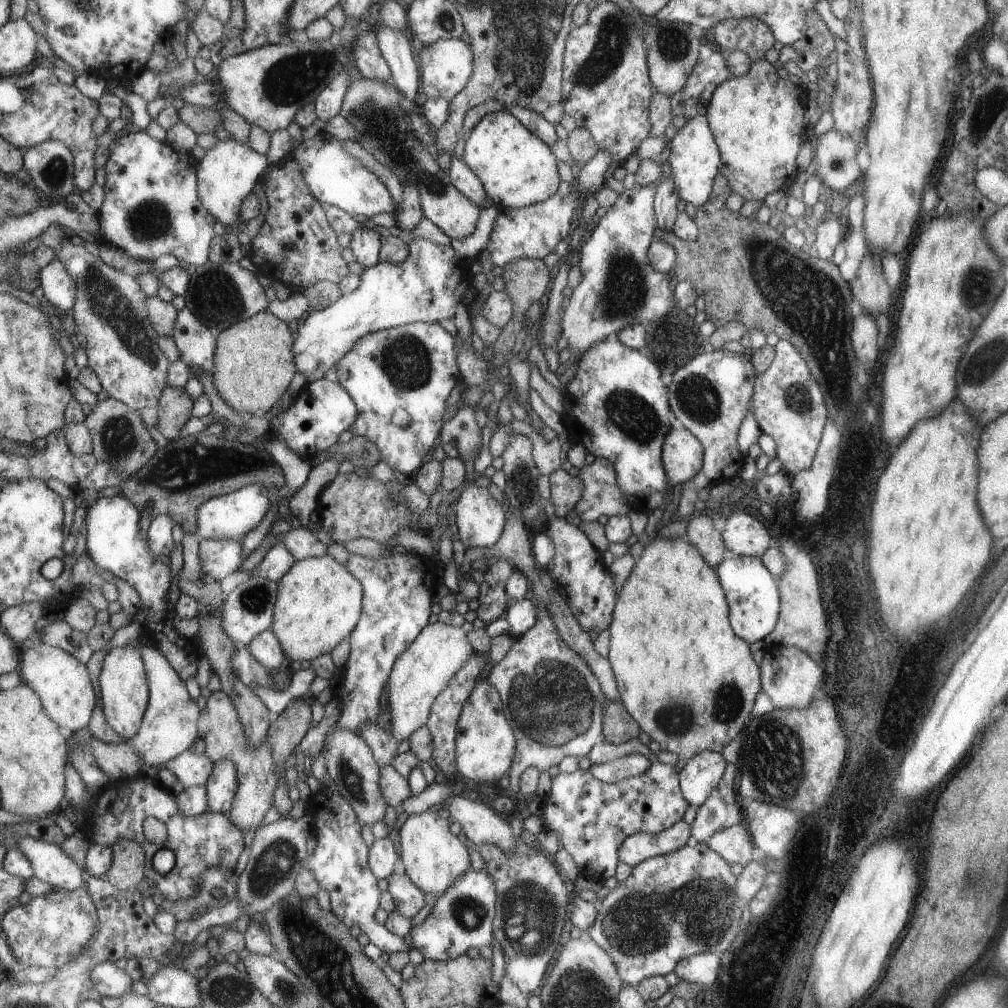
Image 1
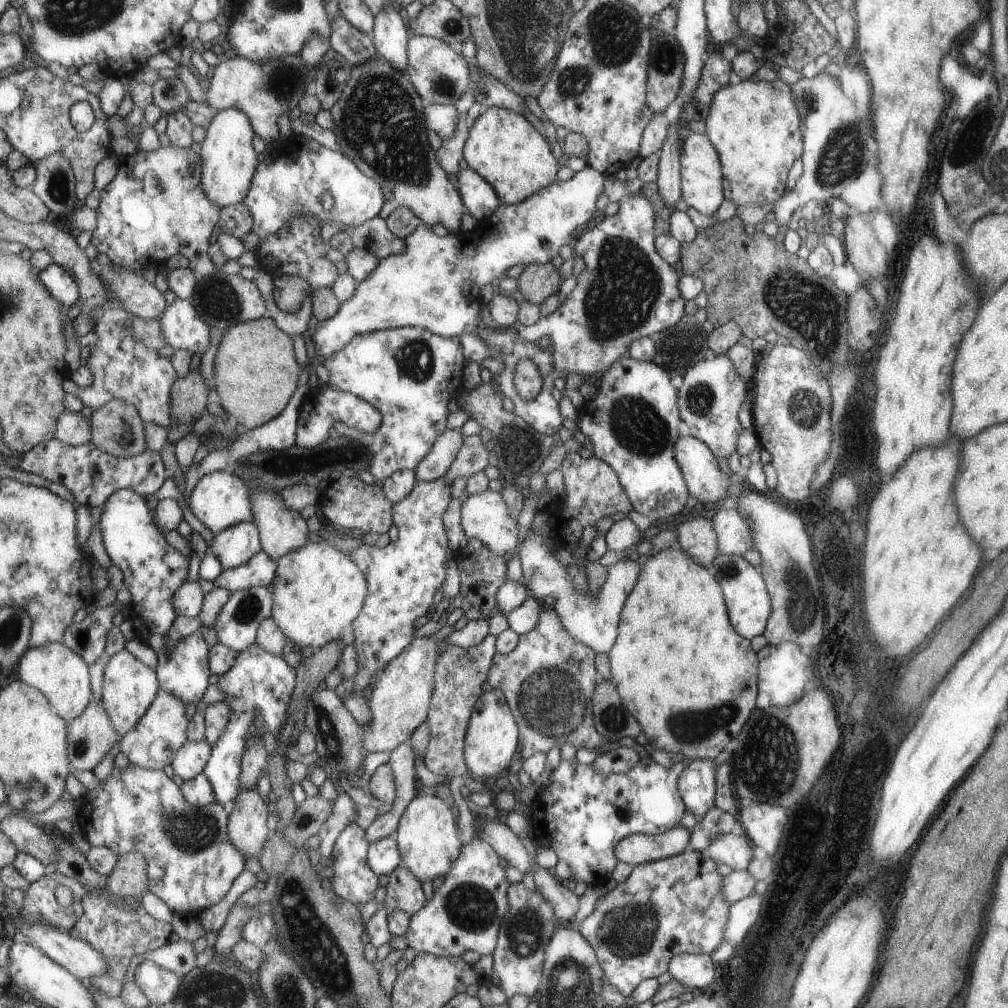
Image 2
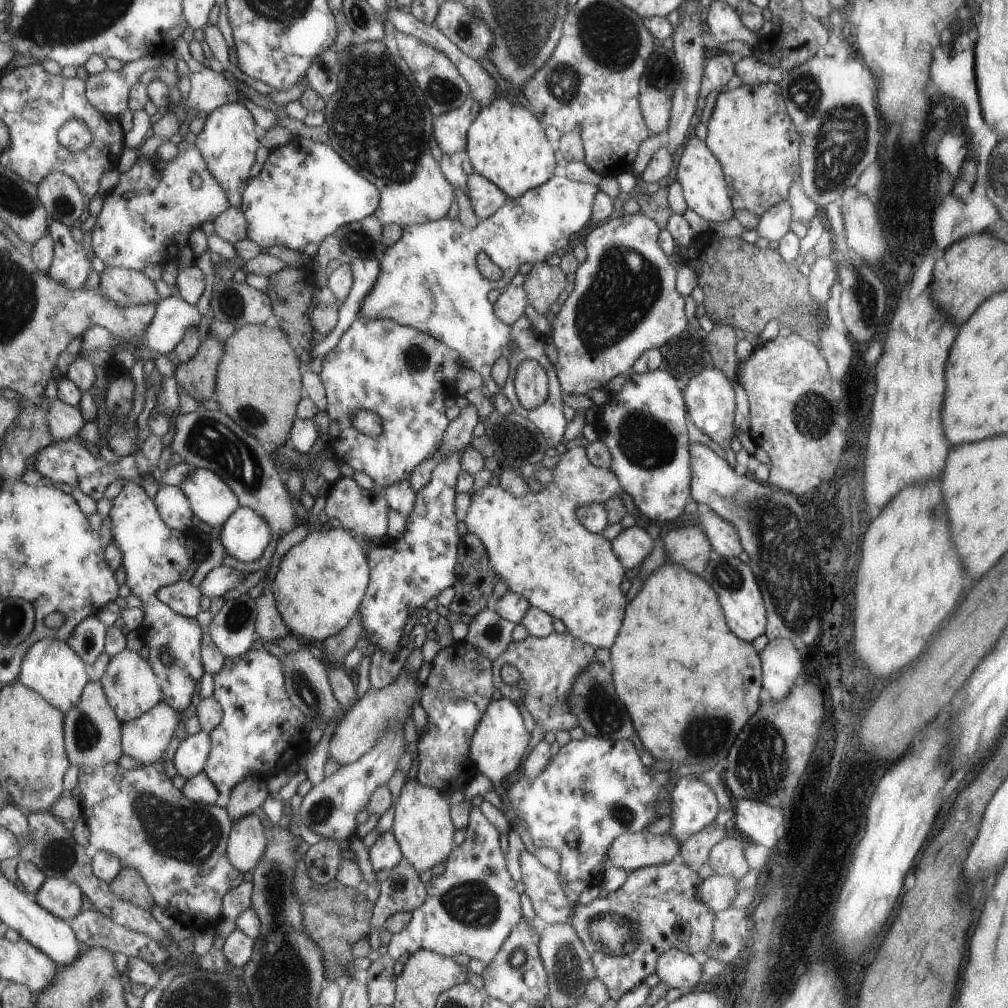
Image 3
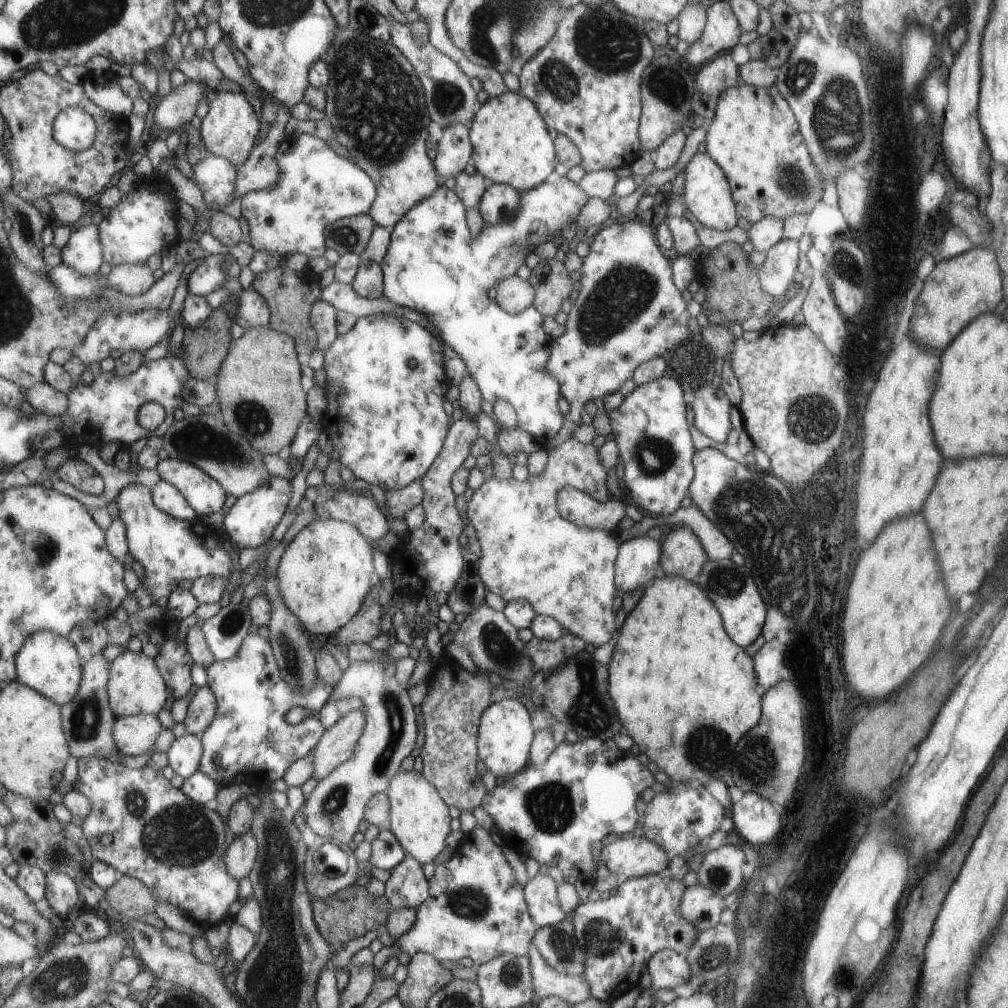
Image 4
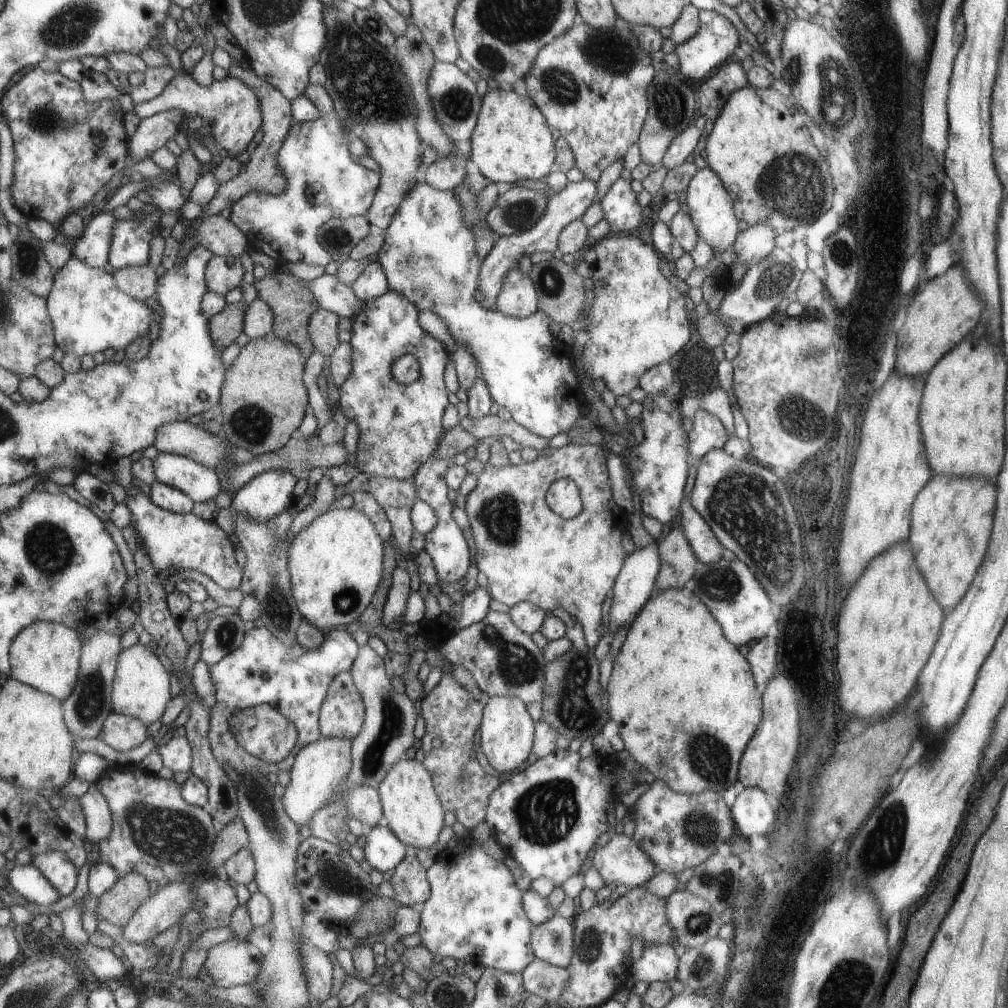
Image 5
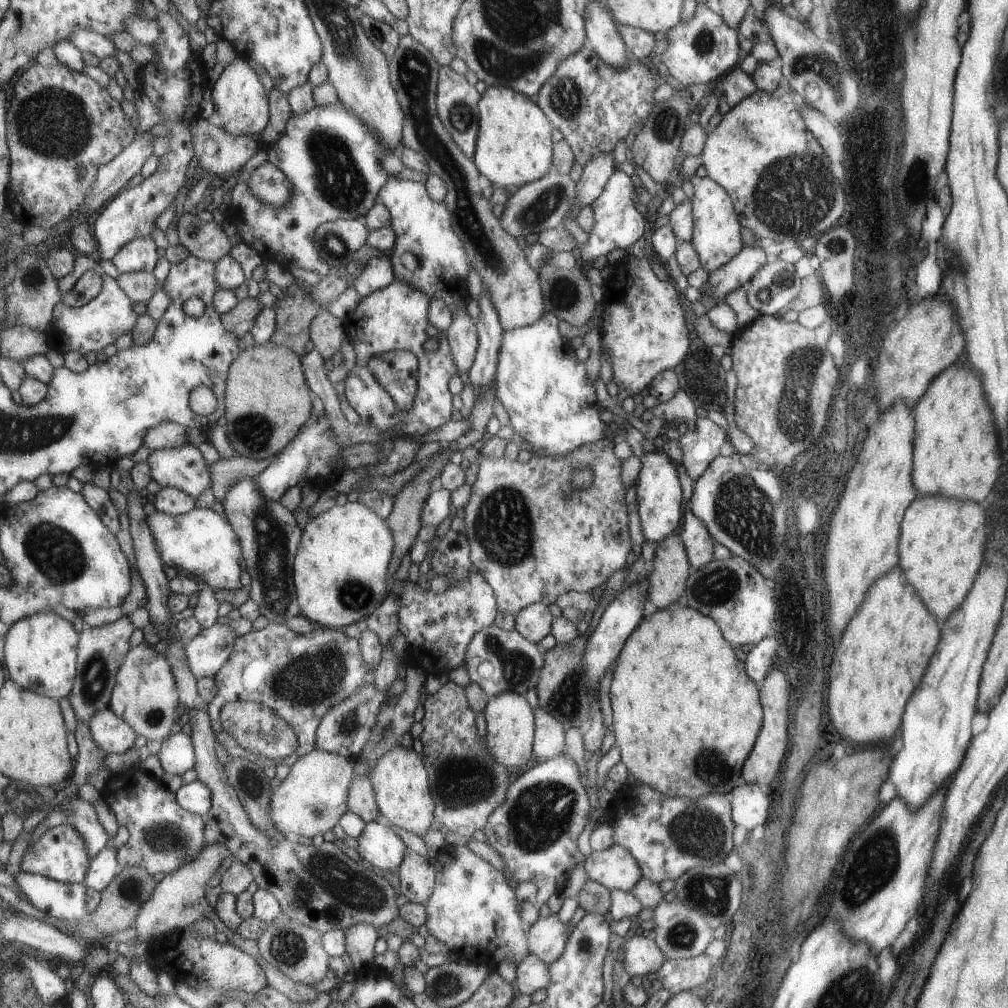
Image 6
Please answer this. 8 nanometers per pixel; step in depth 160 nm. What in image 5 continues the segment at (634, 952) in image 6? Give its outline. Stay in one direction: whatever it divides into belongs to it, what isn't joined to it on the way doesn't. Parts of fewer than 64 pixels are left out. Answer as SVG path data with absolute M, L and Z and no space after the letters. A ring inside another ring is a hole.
M647 945L642 948L639 960L632 962L630 976L637 982L643 980L648 985L652 982L669 983L677 978L679 949L671 945Z

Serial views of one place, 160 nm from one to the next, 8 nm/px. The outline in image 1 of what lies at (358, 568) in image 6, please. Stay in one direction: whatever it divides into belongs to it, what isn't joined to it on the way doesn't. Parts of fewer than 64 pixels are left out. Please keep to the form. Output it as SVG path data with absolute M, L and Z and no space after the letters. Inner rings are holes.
M329 555L309 557L298 560L279 582L280 596L272 629L287 658L300 662L315 660L330 653L356 629L363 608L364 586L347 565L335 562Z

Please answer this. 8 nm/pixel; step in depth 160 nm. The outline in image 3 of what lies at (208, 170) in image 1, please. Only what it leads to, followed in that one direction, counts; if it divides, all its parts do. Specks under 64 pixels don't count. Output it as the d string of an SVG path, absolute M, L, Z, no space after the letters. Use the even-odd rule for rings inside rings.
M240 102L227 103L208 114L204 129L197 135L196 145L233 206L240 208L244 190L255 174L257 151L262 146L260 140L253 113Z

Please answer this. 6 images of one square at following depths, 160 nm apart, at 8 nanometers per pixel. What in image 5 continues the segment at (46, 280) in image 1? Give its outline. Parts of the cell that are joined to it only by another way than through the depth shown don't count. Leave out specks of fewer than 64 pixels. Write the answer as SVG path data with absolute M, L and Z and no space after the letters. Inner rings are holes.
M112 211L97 213L86 226L82 235L70 242L73 257L92 267L103 267L110 262L111 245L116 227Z

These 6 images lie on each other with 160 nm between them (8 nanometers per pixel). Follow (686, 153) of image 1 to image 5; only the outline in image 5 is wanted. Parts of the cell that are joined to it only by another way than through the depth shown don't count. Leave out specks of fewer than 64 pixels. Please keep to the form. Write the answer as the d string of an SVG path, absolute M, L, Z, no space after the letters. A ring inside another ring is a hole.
M711 167L697 168L695 174L689 180L688 187L682 194L682 198L685 198L691 222L696 228L696 234L705 240L711 250L719 250L721 252L739 236L737 231L738 218L733 212L731 197L723 188L718 174Z

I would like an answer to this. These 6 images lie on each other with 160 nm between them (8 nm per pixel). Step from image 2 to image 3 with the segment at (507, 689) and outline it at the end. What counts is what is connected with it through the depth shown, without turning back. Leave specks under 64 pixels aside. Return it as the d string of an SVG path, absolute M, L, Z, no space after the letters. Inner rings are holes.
M551 631L544 637L527 635L523 640L513 641L504 653L494 660L494 683L501 696L523 703L534 722L540 724L543 736L546 732L568 731L578 726L578 718L569 706L574 679L594 661L593 658L592 646L566 632ZM507 663L517 668L520 674L520 680L515 685L505 684L501 678L501 668Z

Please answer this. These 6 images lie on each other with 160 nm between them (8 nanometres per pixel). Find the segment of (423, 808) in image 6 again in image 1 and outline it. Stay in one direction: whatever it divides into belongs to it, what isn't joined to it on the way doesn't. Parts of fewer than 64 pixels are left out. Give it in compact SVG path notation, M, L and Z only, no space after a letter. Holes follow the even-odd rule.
M442 811L410 815L398 831L401 846L400 870L429 894L443 896L462 875L471 869L470 848L463 844L462 836L451 832L451 819Z

